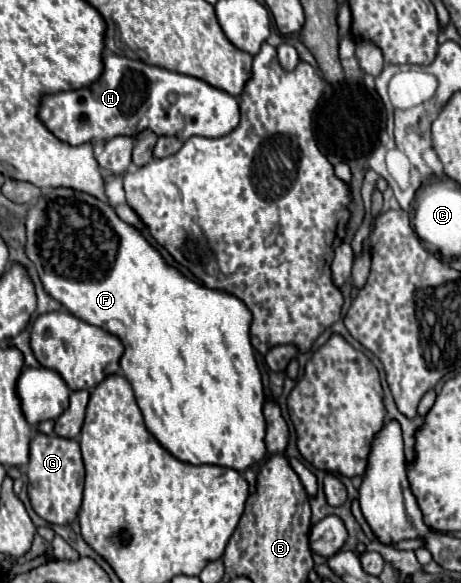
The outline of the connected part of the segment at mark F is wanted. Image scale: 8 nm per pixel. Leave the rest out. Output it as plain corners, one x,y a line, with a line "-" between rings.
46,189
42,193
42,197
28,207
26,211
26,245
24,251
28,255
28,259
36,265
38,277
44,285
44,291
54,297
60,305
64,305
72,315
76,315
78,319
90,323
90,325
98,325
104,331
116,335
122,345
124,345
124,353
120,357
120,371
122,375
128,379
128,383
134,389
136,401
142,409
144,421
148,431
160,441
160,445
172,453
176,459
184,461
184,463
208,463
208,465
222,465
222,467
230,467
230,469
238,469
244,471
250,465
254,465
256,461
260,461
266,453
266,445
262,441
262,433
266,433
266,421
262,415
262,407
264,407
264,389
262,389
262,379
260,379
260,371
254,359
254,349
250,345
250,323
252,323
252,313
248,311
248,307
232,293
220,291
220,289
208,289
192,279
188,279
186,275
182,275
176,267
168,265
164,255
134,227
126,225
114,211
114,207
110,207
108,203
82,193
82,191
74,191
74,189

